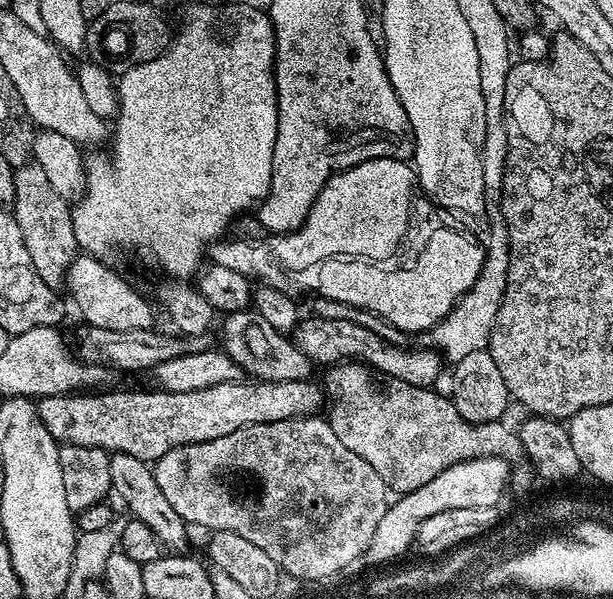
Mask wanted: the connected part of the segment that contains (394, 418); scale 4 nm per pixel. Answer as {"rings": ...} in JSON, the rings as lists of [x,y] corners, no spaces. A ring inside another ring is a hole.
{"rings":[[[353,361],[335,364],[330,371],[324,382],[325,388],[338,391],[336,404],[328,414],[330,428],[348,449],[363,457],[376,470],[387,490],[393,494],[401,496],[416,491],[452,464],[468,458],[495,455],[509,463],[525,458],[521,436],[504,425],[505,422],[470,423],[458,412],[453,399],[439,390],[409,385],[399,378],[392,378],[390,374],[367,369]]]}

